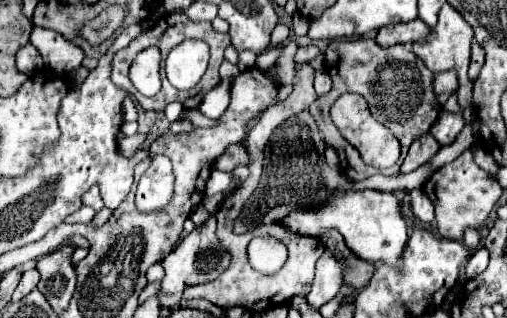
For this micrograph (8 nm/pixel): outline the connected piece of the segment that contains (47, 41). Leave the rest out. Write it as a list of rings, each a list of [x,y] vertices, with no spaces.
[[[44,27],[32,29],[30,43],[40,51],[44,69],[52,71],[54,75],[66,75],[72,69],[78,69],[84,59],[84,51],[78,45],[68,41],[64,35],[48,31]]]

